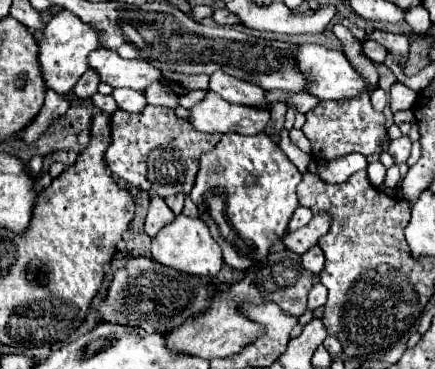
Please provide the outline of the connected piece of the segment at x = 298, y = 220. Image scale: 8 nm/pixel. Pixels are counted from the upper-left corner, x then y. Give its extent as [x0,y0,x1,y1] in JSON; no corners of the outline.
[288,207,312,231]

